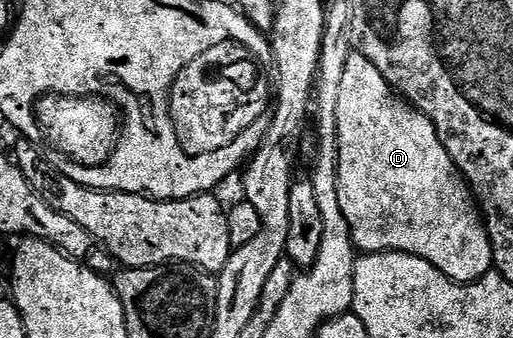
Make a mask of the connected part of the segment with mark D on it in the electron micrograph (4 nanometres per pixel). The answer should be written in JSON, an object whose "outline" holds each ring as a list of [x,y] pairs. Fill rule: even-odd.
{"outline":[[[351,52],[343,62],[343,75],[339,78],[339,95],[335,98],[335,110],[333,116],[337,120],[337,132],[339,133],[339,199],[341,200],[341,212],[345,212],[345,220],[349,220],[351,229],[351,243],[355,245],[356,251],[363,254],[384,254],[386,250],[396,250],[402,254],[412,254],[421,260],[429,260],[433,268],[437,268],[446,278],[453,279],[454,282],[466,284],[475,282],[478,278],[484,278],[486,274],[493,270],[493,248],[487,235],[486,225],[481,217],[481,211],[475,201],[474,194],[471,193],[467,179],[459,173],[458,168],[453,164],[449,152],[445,152],[445,144],[437,136],[437,128],[428,120],[420,110],[416,110],[406,98],[399,97],[392,90],[391,86],[373,68],[365,56]]]}

